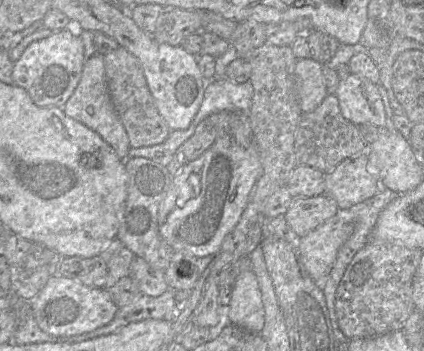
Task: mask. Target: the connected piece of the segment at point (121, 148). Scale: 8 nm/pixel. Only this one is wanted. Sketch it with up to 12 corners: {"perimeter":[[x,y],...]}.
{"perimeter":[[102,54],[84,62],[64,104],[119,158],[129,138],[111,101]]}

